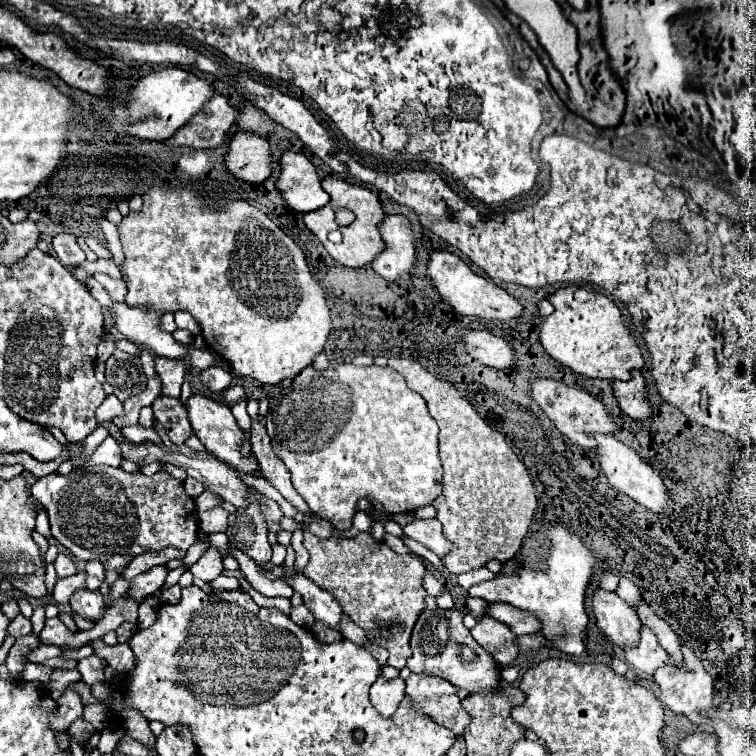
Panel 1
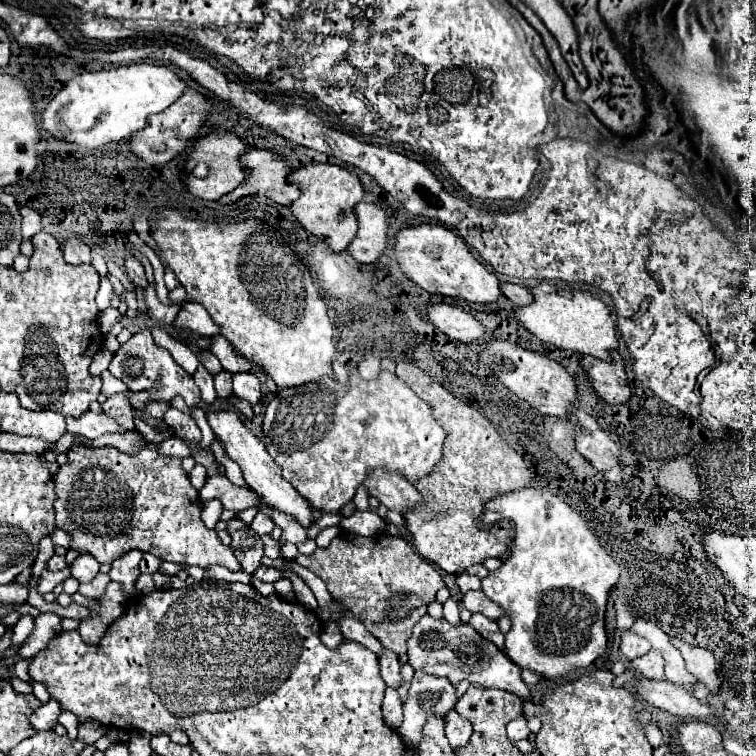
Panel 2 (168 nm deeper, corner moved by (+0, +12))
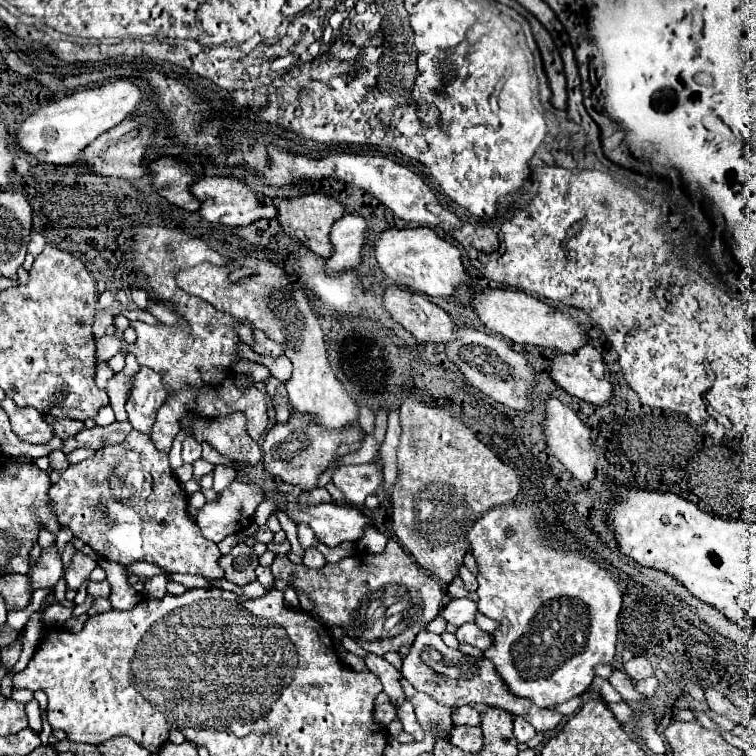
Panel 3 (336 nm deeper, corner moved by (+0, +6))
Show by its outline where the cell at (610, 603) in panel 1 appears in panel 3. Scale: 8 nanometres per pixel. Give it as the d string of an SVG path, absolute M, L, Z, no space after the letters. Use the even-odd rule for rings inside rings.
M631 658L629 662L623 664L625 672L633 678L633 680L641 680L641 678L647 678L647 676L653 676L653 668L649 664L647 658Z

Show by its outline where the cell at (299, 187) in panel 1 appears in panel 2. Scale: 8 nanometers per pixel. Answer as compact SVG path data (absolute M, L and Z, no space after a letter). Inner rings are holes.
M249 150L239 158L241 168L247 170L247 180L233 192L225 194L221 204L235 204L245 196L265 196L281 206L291 206L299 198L299 188L287 184L289 166L267 150Z

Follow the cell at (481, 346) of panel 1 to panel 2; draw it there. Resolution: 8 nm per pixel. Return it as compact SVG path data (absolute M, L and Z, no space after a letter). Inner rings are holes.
M429 304L425 308L427 320L445 336L463 344L479 344L485 338L483 326L463 308L449 304Z

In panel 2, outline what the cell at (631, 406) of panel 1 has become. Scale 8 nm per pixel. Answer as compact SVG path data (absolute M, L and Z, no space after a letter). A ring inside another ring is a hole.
M611 350L611 362L597 360L593 356L581 356L579 364L589 374L589 384L593 392L607 404L623 404L631 396L627 386L627 374L623 370L623 360L617 350Z

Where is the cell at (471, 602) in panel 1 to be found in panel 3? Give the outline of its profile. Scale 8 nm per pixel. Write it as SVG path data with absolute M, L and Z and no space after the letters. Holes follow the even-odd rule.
M459 576L453 578L453 582L447 586L447 592L453 596L453 598L463 598L463 596L469 596L471 600L477 600L477 594L475 592L469 592L465 586L463 586L463 580Z

